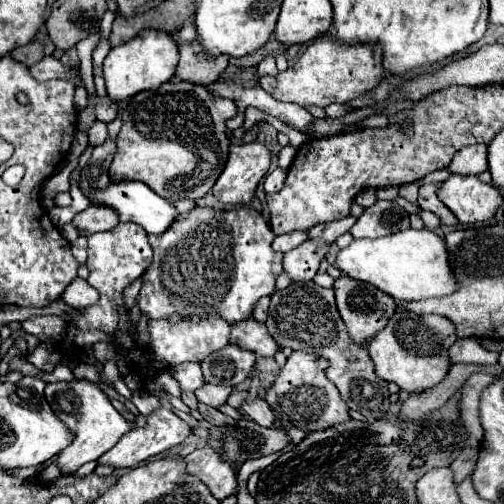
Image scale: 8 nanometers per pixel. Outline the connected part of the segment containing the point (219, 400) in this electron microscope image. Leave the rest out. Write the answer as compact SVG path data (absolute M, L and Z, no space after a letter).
M204 384L204 386L200 386L200 388L196 390L198 400L200 400L202 404L212 406L212 408L218 408L218 406L226 404L226 400L228 400L230 394L232 394L232 386L222 386L222 384L218 384L218 386L214 386L214 384Z

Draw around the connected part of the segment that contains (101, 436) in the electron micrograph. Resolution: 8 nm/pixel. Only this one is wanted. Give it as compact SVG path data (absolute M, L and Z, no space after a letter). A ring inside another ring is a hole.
M74 378L70 382L48 384L46 400L50 402L50 408L54 410L54 414L74 432L74 442L66 450L62 450L56 460L62 474L74 474L74 470L78 470L78 466L82 466L90 460L98 460L130 430L128 422L122 418L120 412L116 412L110 398L106 396L106 392L90 380Z

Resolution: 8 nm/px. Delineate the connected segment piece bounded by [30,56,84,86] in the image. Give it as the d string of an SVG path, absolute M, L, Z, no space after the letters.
M44 56L38 64L34 64L30 68L32 76L36 80L70 80L74 82L76 86L84 86L82 78L80 78L80 72L78 68L72 68L72 66L64 66L58 58L54 56Z

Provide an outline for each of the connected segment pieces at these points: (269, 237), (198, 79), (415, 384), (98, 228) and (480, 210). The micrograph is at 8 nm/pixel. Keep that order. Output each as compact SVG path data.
M194 206L192 210L180 214L178 222L166 230L166 234L156 236L150 234L150 246L154 250L154 260L146 274L142 274L142 288L138 294L138 306L148 318L170 318L172 314L190 318L206 318L214 316L214 310L220 318L234 324L252 316L254 304L262 296L272 296L276 290L276 276L284 270L282 252L274 252L270 248L274 240L274 232L270 230L264 216L252 208L202 208Z
M198 40L186 42L180 46L180 62L176 76L194 84L210 84L222 76L228 66L228 56L220 54L218 58L206 58L202 44Z
M398 308L386 328L380 330L368 344L368 352L376 366L376 374L382 380L396 382L404 392L420 392L432 388L448 374L452 366L448 350L456 338L456 326L448 318L434 314L418 316L410 310Z
M88 206L84 212L76 214L72 220L72 226L82 236L112 230L116 224L118 224L118 214L106 206Z
M452 174L450 178L446 178L446 182L440 184L438 198L456 214L456 218L462 224L474 224L474 222L490 220L496 214L498 206L502 204L502 194L498 192L498 188L494 188L492 184L480 182L478 176L460 176L460 174Z

